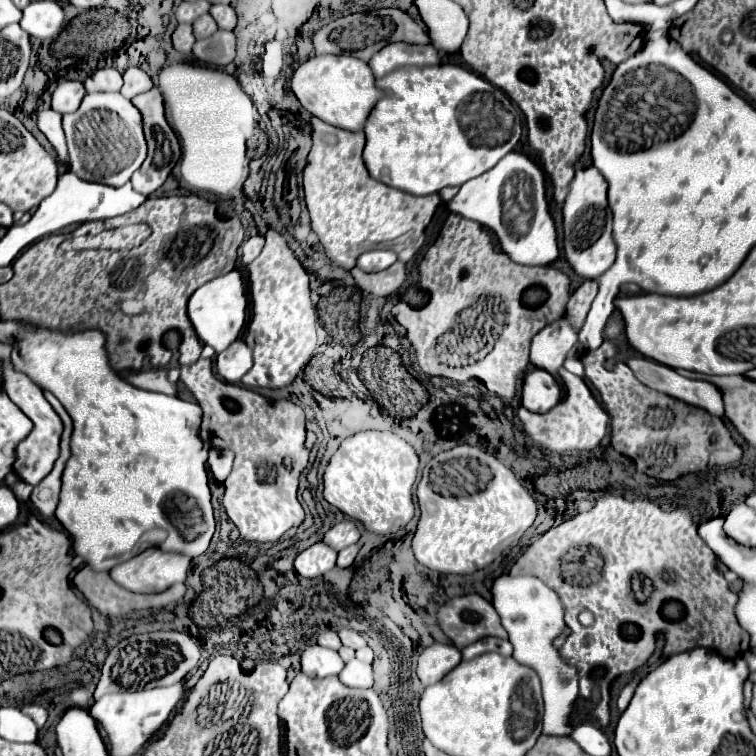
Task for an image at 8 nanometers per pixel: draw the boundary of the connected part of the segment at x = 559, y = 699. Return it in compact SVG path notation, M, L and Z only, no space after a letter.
M503 574L493 582L493 606L501 616L501 624L509 634L509 642L517 652L517 662L529 666L537 672L543 686L545 716L543 734L547 736L571 736L571 714L579 698L579 672L575 666L567 664L553 646L553 640L562 634L566 624L563 620L563 602L555 590L543 584L533 574Z

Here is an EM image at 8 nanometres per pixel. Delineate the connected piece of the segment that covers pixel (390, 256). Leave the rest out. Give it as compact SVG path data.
M371 250L359 256L357 266L363 272L381 272L397 262L397 254L393 250Z

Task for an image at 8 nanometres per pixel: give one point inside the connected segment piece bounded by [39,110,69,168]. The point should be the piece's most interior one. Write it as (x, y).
(49, 121)

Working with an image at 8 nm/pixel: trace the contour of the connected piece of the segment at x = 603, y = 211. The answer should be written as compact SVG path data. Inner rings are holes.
M595 166L577 170L563 206L563 252L569 266L587 280L597 280L615 262L611 238L611 210L607 206L607 182Z

